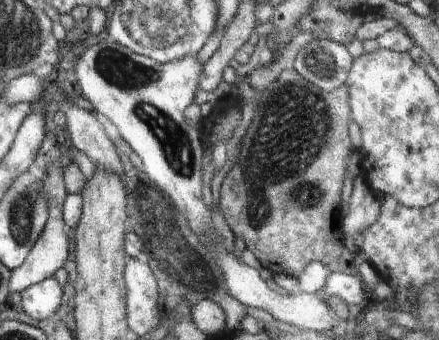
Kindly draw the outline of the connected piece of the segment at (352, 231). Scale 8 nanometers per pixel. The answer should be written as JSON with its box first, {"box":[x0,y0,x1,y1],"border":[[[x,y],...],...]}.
{"box":[342,175,382,237],"border":[[[365,175],[356,177],[349,201],[349,213],[342,219],[344,234],[353,237],[379,219],[381,200],[382,196],[368,185]]]}

